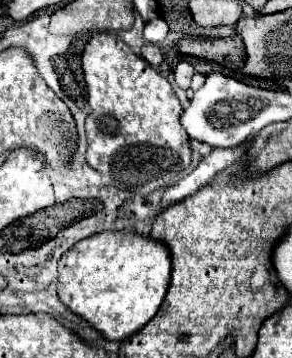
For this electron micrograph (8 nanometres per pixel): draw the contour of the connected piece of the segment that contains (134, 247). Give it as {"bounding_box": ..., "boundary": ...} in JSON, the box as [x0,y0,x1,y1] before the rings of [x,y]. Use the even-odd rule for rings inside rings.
{"bounding_box":[59,230,171,340],"boundary":[[[109,230],[77,242],[59,260],[61,302],[91,322],[109,340],[125,340],[159,310],[171,278],[171,252],[165,242],[139,232]]]}

